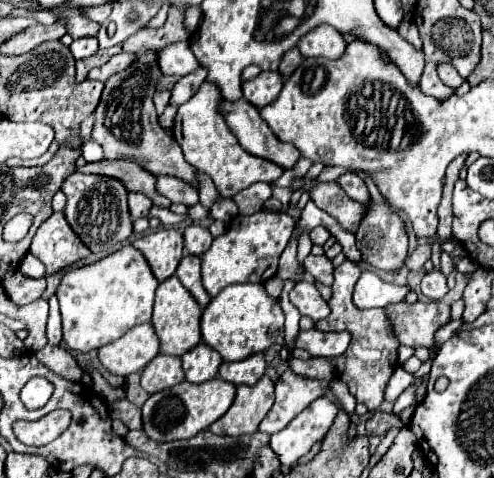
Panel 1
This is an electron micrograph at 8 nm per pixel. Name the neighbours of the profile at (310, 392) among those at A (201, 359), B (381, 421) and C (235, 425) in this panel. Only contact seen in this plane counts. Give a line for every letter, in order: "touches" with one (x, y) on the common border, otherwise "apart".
A: apart
B: apart
C: touches (270, 407)

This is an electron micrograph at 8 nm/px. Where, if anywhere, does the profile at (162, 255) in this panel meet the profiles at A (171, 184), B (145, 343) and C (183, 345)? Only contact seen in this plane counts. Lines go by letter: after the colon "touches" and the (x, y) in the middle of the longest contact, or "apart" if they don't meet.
A: apart
B: apart
C: touches (167, 278)

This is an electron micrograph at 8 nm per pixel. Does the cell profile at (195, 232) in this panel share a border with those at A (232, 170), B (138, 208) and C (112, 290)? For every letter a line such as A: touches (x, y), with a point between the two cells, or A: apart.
A: apart
B: apart
C: apart

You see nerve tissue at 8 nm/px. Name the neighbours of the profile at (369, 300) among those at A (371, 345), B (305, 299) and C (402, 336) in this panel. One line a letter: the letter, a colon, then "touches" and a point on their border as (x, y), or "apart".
A: touches (352, 295)
B: apart
C: touches (393, 302)

